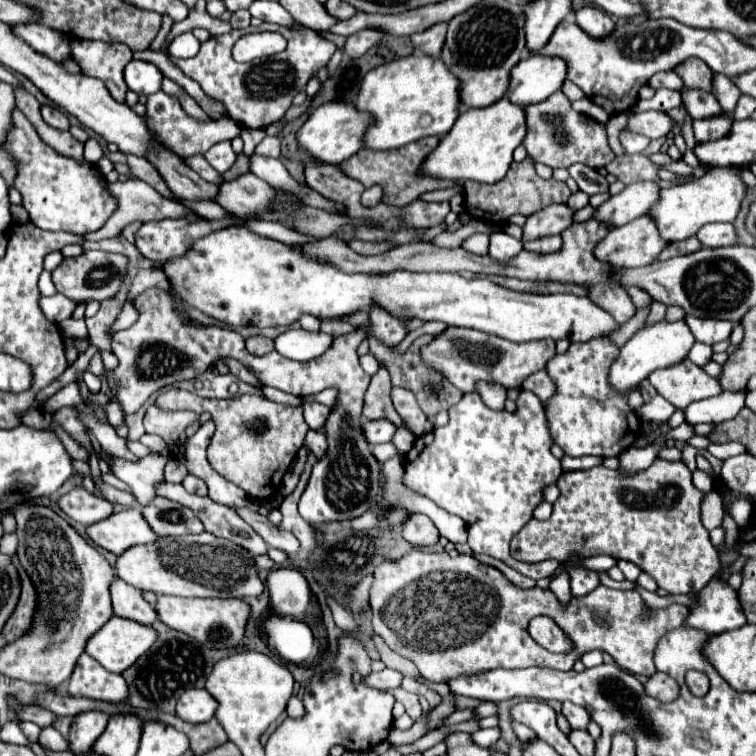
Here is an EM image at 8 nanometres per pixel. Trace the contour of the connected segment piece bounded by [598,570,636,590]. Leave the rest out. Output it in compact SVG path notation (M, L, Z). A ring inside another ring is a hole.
M600 570L598 576L600 576L600 584L602 584L602 586L608 586L608 588L628 588L628 590L634 590L634 588L636 588L636 584L632 584L632 582L628 582L628 580L624 580L624 582L614 582L604 570Z

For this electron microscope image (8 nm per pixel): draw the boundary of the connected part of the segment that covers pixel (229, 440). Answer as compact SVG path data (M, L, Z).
M170 390L158 396L156 406L166 412L190 410L194 414L208 412L216 424L216 432L208 446L206 458L210 466L228 482L242 488L254 500L270 500L278 494L284 474L288 472L306 432L310 430L302 418L302 408L270 402L258 394L232 396L226 400L208 400L186 390Z

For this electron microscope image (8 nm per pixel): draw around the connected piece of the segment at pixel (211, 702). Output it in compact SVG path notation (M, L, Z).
M192 688L188 692L184 692L184 696L178 700L176 706L176 714L190 724L202 724L208 722L210 718L214 718L218 710L218 702L208 694L206 688Z

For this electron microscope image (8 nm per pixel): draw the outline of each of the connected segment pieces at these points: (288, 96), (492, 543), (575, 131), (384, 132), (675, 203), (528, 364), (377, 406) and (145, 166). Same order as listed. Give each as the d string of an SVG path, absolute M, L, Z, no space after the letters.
M274 26L288 40L288 48L276 56L276 60L266 62L252 62L252 64L238 64L232 60L232 46L234 42L246 34L248 30L232 30L226 34L210 37L201 43L200 52L188 60L174 60L178 68L192 80L196 80L202 90L214 98L224 102L228 116L244 128L266 128L268 124L280 120L286 110L292 106L292 98L304 90L306 82L328 64L332 54L336 52L336 44L322 38L318 32L310 28L288 30L282 26Z
M522 390L516 402L518 402L518 412L510 414L506 410L492 412L480 400L478 394L462 396L462 400L456 406L452 406L452 422L448 426L434 427L432 432L416 438L416 444L406 454L402 482L410 490L430 498L434 504L438 504L446 512L464 518L468 526L474 526L474 528L468 528L468 544L476 554L488 554L492 558L498 558L510 568L518 570L520 574L532 580L540 580L546 576L554 576L560 562L555 559L536 562L536 564L518 562L510 556L508 544L512 536L516 536L520 528L532 518L534 508L540 502L544 502L544 488L554 484L560 478L562 466L560 466L560 460L554 458L550 452L554 440L548 428L546 414L540 408L540 400L536 400L532 392Z
M560 90L538 104L526 106L526 124L528 124L528 134L522 146L526 148L528 156L534 162L542 162L550 168L568 168L580 162L598 170L616 158L608 146L604 124L592 120L586 114L576 112L570 100Z
M410 54L370 70L356 100L358 110L370 112L376 124L368 128L364 142L372 150L400 148L422 136L444 136L460 114L460 80L440 58Z
M710 168L702 178L690 180L686 184L674 184L662 188L656 204L648 210L650 218L656 222L660 238L664 242L680 242L698 232L710 222L732 222L744 200L746 186L734 168Z
M448 326L444 332L434 336L432 342L420 348L422 362L440 372L450 384L460 388L460 392L470 394L476 392L476 382L492 382L500 384L506 390L510 388L522 388L522 382L542 370L546 362L556 354L556 342L554 340L538 340L528 344L512 344L510 340L504 340L500 336L490 336L480 330L472 328L456 328Z
M380 368L376 372L376 376L370 380L370 386L366 390L362 416L368 418L368 420L382 420L382 418L386 418L392 424L396 424L398 428L408 428L404 424L404 420L398 416L398 412L392 408L390 388L392 388L390 376L388 376L386 368Z
M126 156L126 160L128 160L130 172L132 172L136 178L144 180L146 184L150 184L150 186L152 186L156 192L160 192L162 196L174 198L174 194L168 190L168 186L164 184L164 180L160 180L156 168L154 168L148 160L144 160L142 156Z

